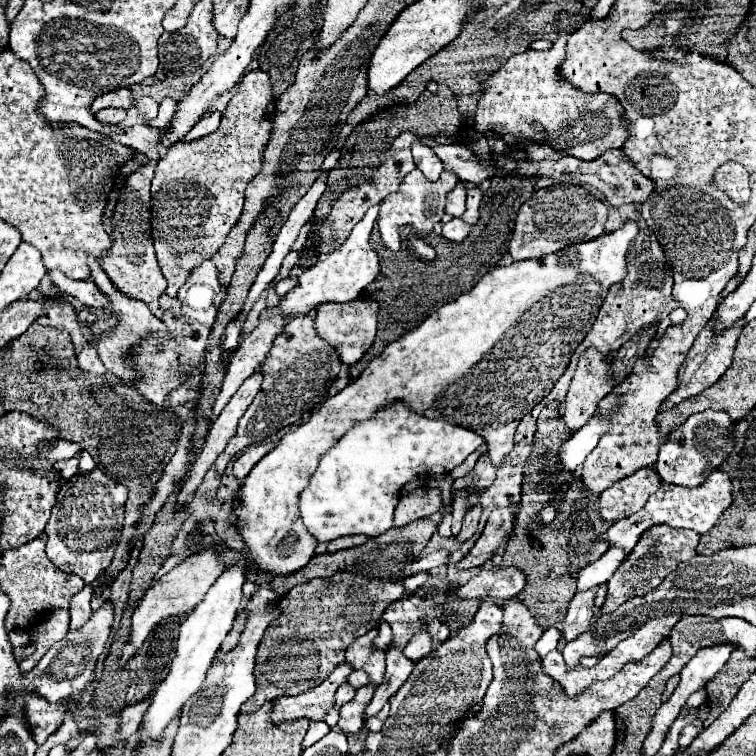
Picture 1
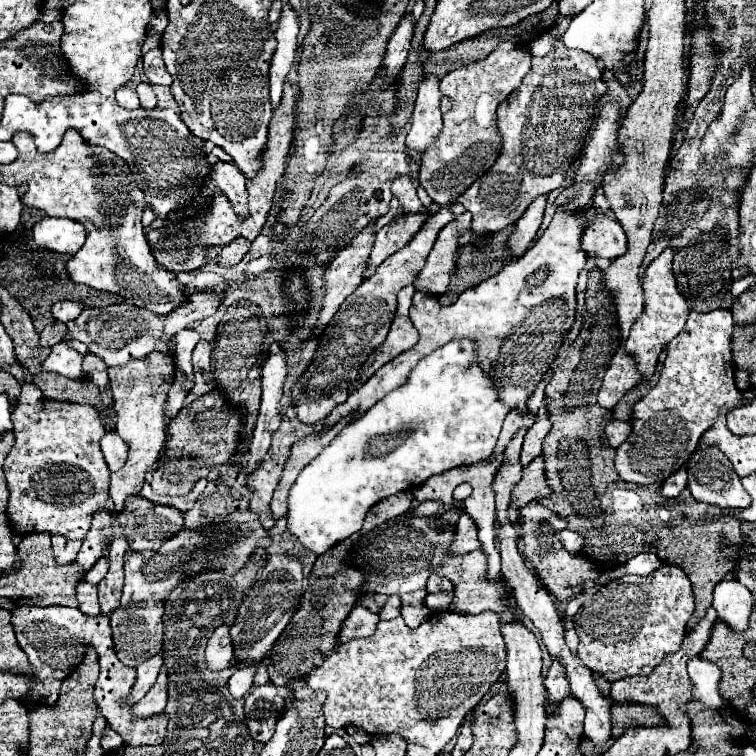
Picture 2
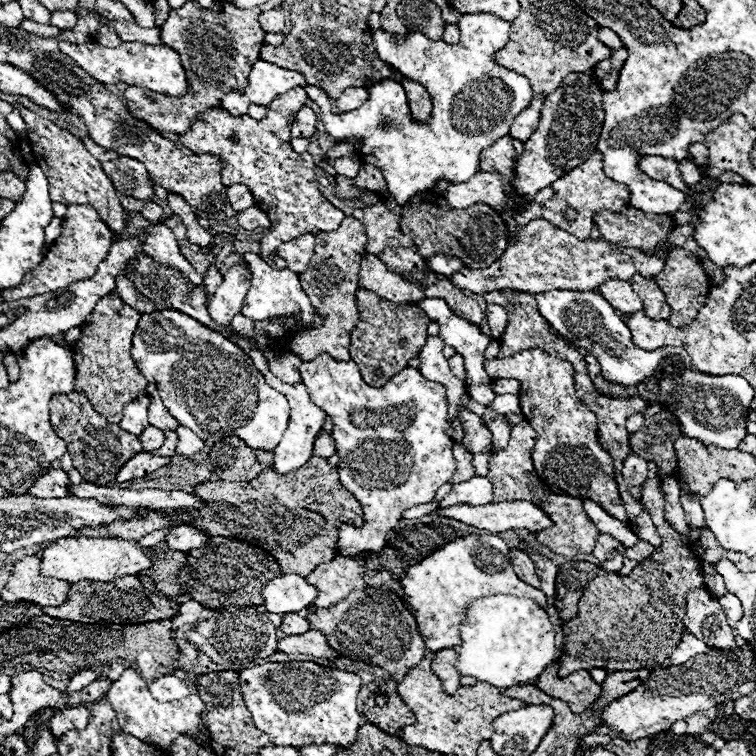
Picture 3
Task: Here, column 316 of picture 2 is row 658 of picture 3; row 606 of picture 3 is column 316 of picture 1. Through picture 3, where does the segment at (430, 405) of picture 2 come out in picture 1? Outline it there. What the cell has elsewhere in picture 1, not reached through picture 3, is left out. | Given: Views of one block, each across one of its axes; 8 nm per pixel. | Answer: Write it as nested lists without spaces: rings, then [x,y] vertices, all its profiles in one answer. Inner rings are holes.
[[[392,402],[382,410],[374,412],[372,418],[362,420],[354,428],[350,428],[334,444],[334,448],[322,456],[316,472],[310,478],[310,484],[304,488],[298,500],[304,526],[318,542],[332,542],[348,534],[380,536],[394,526],[392,524],[394,510],[400,498],[400,490],[404,488],[406,482],[412,482],[416,478],[436,476],[436,474],[446,476],[450,474],[452,468],[460,466],[482,444],[484,444],[484,438],[472,430],[454,426],[450,422],[424,418],[422,414],[416,414],[412,408],[408,408],[404,402]]]

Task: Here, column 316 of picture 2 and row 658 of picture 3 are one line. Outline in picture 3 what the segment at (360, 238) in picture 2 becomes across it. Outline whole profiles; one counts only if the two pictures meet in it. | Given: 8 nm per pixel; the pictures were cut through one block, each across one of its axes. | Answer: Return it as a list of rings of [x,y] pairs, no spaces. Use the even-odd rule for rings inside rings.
[[[308,630],[300,636],[284,636],[278,640],[278,652],[284,654],[308,654],[316,658],[334,660],[338,654],[326,646],[324,636],[318,630]]]

